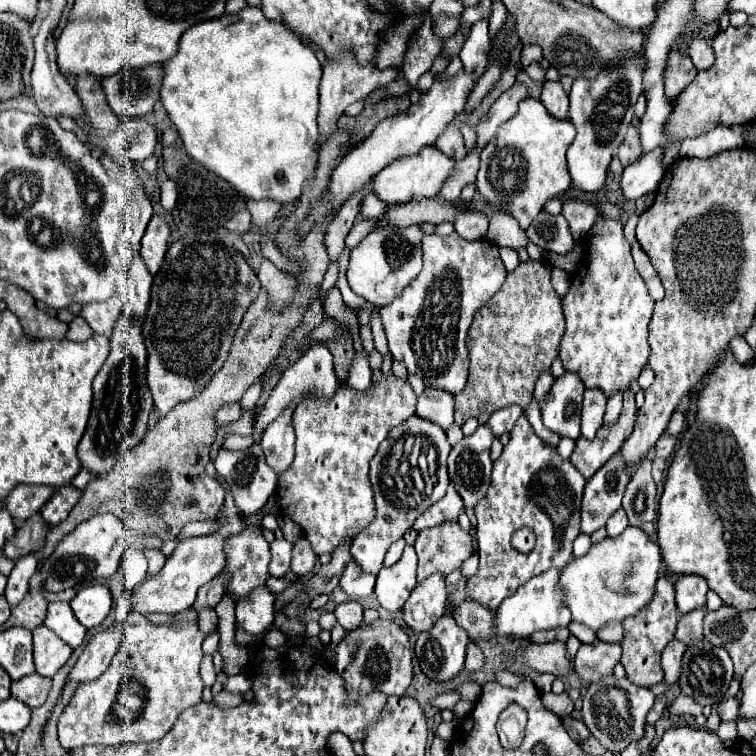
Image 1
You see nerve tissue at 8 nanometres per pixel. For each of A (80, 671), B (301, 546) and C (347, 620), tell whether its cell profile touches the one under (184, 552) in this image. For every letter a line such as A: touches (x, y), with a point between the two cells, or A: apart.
A: apart
B: apart
C: apart

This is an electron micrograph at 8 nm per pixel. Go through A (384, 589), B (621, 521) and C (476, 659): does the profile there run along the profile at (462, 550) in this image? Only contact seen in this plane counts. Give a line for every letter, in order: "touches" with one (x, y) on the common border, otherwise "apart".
A: touches (417, 563)
B: apart
C: apart

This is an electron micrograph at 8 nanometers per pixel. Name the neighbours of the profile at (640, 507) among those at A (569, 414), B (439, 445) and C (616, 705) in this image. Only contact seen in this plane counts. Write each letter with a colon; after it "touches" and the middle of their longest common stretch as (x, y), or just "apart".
A: apart
B: apart
C: apart

